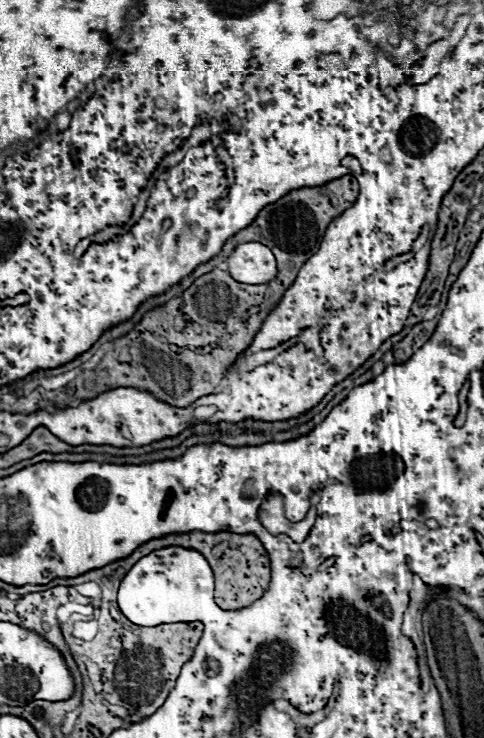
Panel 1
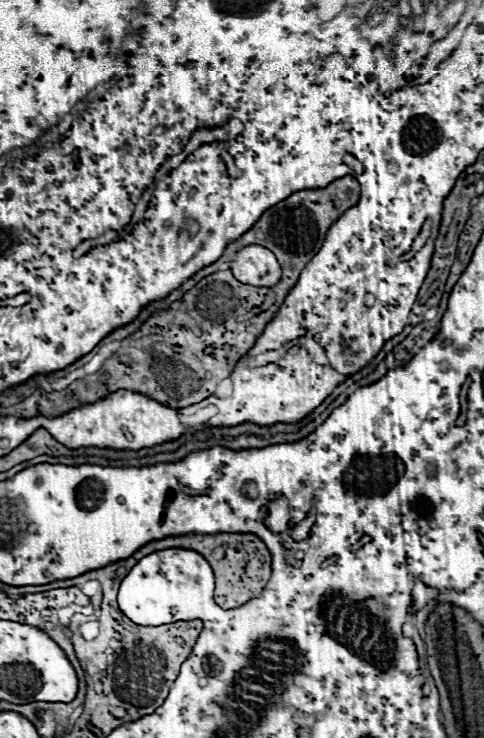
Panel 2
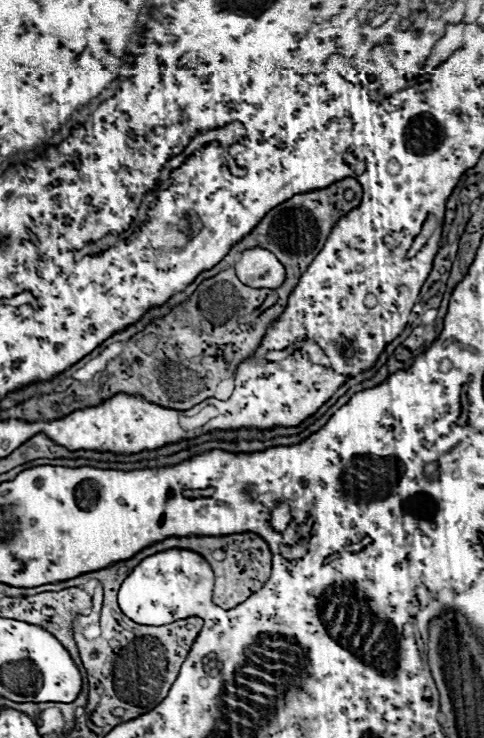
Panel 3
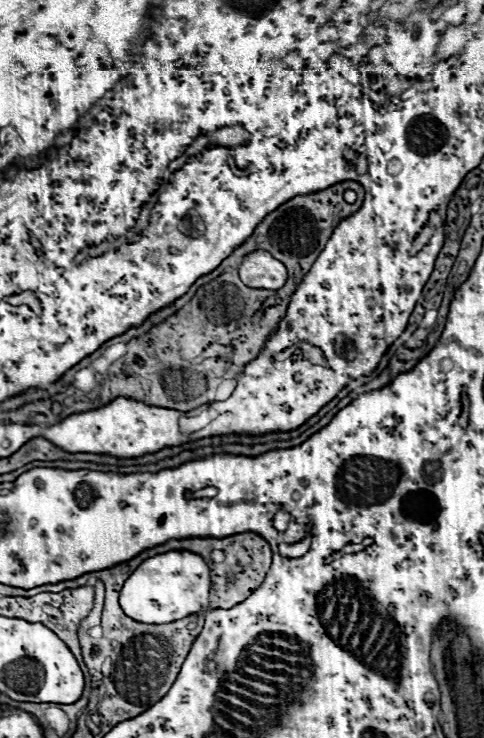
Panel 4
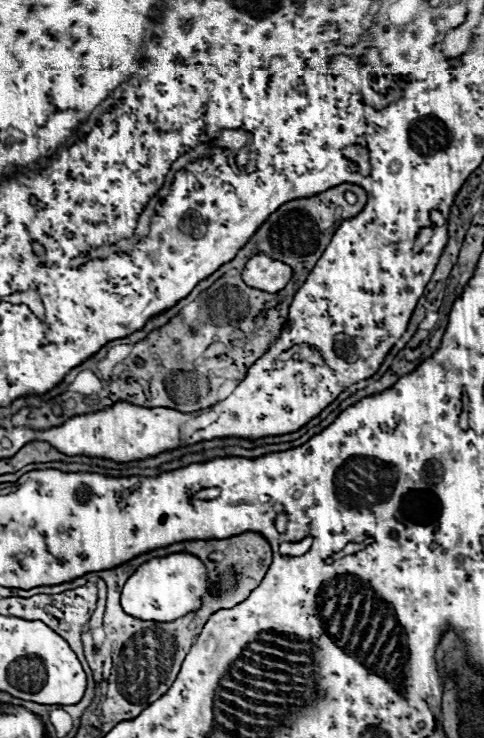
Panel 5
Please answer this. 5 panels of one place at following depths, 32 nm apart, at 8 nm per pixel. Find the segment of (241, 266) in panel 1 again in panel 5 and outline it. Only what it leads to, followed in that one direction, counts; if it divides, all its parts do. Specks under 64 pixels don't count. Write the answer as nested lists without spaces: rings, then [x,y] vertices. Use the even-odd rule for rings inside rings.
[[[264,254],[252,256],[242,270],[242,278],[248,286],[264,290],[264,292],[280,292],[292,278],[292,268],[284,262],[272,260]]]

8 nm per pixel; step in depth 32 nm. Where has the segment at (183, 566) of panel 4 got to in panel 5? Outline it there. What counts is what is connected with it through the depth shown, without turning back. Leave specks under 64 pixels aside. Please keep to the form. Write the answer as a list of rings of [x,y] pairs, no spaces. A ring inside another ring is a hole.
[[[184,552],[144,562],[122,588],[122,608],[140,620],[166,622],[184,616],[184,606],[192,610],[192,586],[206,586],[206,568],[196,556]]]

